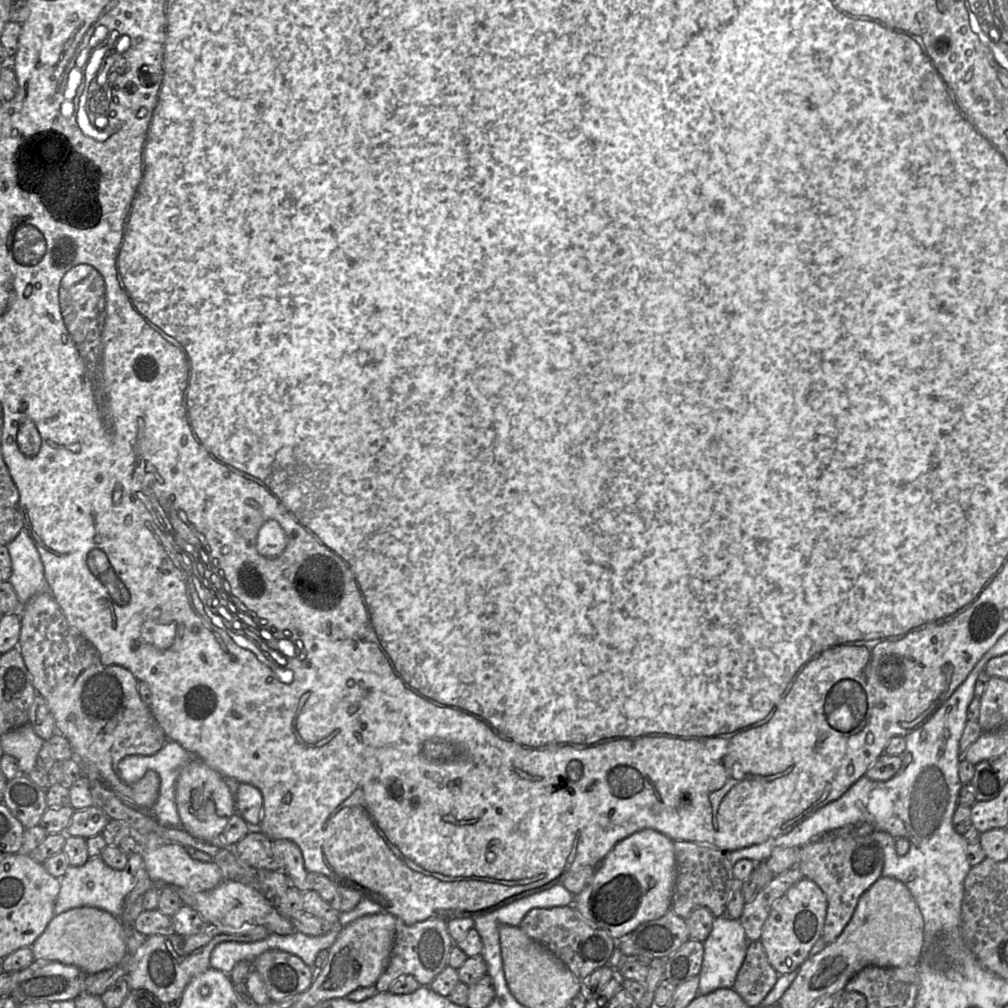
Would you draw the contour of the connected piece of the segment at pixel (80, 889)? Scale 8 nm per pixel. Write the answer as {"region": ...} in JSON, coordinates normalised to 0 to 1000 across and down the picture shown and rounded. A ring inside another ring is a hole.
{"region":[[[99,849],[90,850],[82,859],[67,860],[64,867],[61,870],[60,885],[55,896],[54,907],[56,909],[72,901],[93,900],[108,905],[124,917],[130,917],[133,921],[133,914],[135,913],[137,908],[142,904],[142,895],[141,898],[133,897],[132,899],[126,899],[123,901],[123,892],[132,883],[134,878],[135,870],[131,868],[127,862],[114,863],[108,860],[99,851]]]}

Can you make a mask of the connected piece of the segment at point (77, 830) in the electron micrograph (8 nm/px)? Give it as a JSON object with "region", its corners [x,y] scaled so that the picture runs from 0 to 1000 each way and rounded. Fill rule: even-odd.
{"region":[[[95,800],[74,804],[63,826],[66,829],[87,832],[100,827],[108,814],[109,812]]]}

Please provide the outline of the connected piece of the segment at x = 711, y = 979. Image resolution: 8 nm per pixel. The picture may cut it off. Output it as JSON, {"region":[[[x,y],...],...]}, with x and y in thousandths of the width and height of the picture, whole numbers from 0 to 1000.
{"region":[[[711,910],[702,931],[697,935],[698,949],[693,966],[692,987],[703,986],[714,980],[727,980],[745,934],[733,913]]]}

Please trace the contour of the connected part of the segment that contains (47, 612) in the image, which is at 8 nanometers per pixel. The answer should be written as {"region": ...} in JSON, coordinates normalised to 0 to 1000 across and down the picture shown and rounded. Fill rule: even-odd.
{"region":[[[50,587],[33,591],[19,604],[21,626],[18,643],[32,672],[32,679],[47,696],[54,712],[56,726],[69,737],[73,749],[92,756],[103,774],[115,786],[132,795],[142,803],[150,803],[158,790],[160,773],[156,766],[148,764],[143,771],[132,778],[123,777],[116,760],[119,754],[130,749],[150,750],[167,735],[150,703],[137,687],[137,675],[125,663],[116,659],[101,658],[97,647],[66,616],[59,599]]]}

